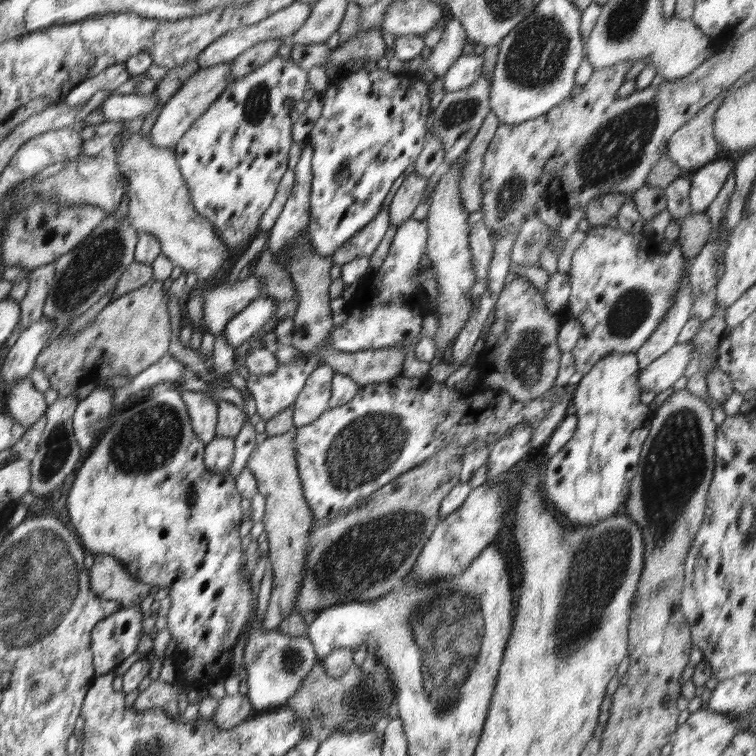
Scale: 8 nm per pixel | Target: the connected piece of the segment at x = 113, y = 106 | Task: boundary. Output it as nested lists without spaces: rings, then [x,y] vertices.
[[[118,94],[110,95],[96,109],[102,110],[102,116],[107,121],[124,120],[126,123],[139,116],[146,118],[156,108],[158,97],[151,94]]]

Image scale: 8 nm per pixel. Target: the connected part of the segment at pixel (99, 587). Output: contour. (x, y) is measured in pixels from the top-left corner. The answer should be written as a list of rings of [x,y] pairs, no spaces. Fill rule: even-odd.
[[[95,555],[94,565],[89,570],[91,591],[104,600],[104,603],[119,602],[120,608],[140,605],[153,587],[140,583],[126,571],[115,557]]]

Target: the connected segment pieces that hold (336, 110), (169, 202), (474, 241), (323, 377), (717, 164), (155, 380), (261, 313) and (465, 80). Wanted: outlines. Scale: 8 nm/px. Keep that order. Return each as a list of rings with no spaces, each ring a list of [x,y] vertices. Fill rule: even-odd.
[[[366,61],[356,74],[340,80],[338,84],[330,82],[322,94],[323,109],[308,136],[313,146],[308,230],[311,244],[318,255],[332,256],[337,248],[368,225],[383,208],[382,204],[394,181],[417,161],[425,145],[428,118],[432,112],[429,88],[422,79],[393,74],[378,68],[374,61]]]
[[[127,125],[122,127],[118,134],[113,138],[111,146],[115,146],[116,166],[121,176],[128,183],[125,194],[129,198],[128,218],[130,227],[140,233],[150,233],[156,236],[161,242],[161,254],[170,259],[173,266],[182,267],[184,273],[196,272],[196,286],[204,287],[209,279],[219,275],[220,267],[230,258],[229,248],[218,236],[210,221],[206,220],[199,212],[193,209],[188,187],[184,177],[181,175],[178,161],[176,160],[173,149],[156,148],[151,140],[142,135],[140,131],[130,134]]]
[[[481,221],[472,226],[469,235],[469,251],[473,256],[473,270],[478,281],[487,278],[487,272],[493,259],[495,243],[491,239],[490,229]]]
[[[322,362],[306,379],[296,402],[293,404],[293,426],[306,426],[327,410],[331,395],[331,379],[335,370]]]
[[[716,159],[689,174],[692,212],[703,212],[711,205],[734,167],[734,162],[730,160]]]
[[[166,353],[157,363],[152,364],[136,376],[130,376],[130,383],[115,388],[113,392],[113,406],[120,406],[131,394],[140,392],[140,389],[169,381],[180,381],[181,374],[186,370],[184,364],[175,360],[170,353]]]
[[[272,296],[255,298],[245,309],[232,317],[223,327],[223,333],[230,346],[240,346],[259,331],[273,316],[275,299]]]
[[[460,55],[458,60],[454,61],[453,66],[446,72],[442,78],[444,80],[444,91],[452,93],[469,88],[470,85],[476,83],[483,74],[483,56],[476,55]]]

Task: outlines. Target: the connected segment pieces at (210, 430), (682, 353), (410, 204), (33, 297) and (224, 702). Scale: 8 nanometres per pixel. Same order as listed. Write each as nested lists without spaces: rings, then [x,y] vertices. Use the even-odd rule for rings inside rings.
[[[184,391],[181,395],[186,405],[194,434],[204,444],[210,443],[215,438],[217,403],[207,393]]]
[[[691,341],[676,343],[661,357],[656,358],[653,363],[639,372],[637,380],[639,389],[660,393],[672,387],[674,382],[683,375],[685,366],[688,366],[693,348],[694,344],[691,344]]]
[[[411,173],[403,180],[392,203],[389,206],[389,217],[392,227],[400,227],[413,215],[414,209],[421,203],[428,178]]]
[[[54,263],[30,271],[28,290],[19,302],[22,331],[44,316],[45,302],[49,296],[49,291],[52,290],[54,276],[56,276],[56,264]]]
[[[225,695],[218,701],[218,707],[212,717],[212,722],[219,729],[231,729],[252,717],[254,709],[251,707],[247,695]]]

